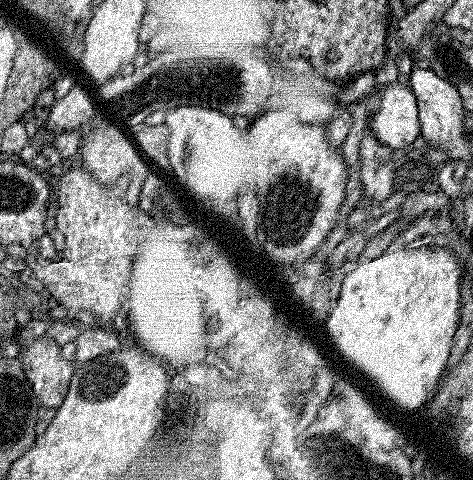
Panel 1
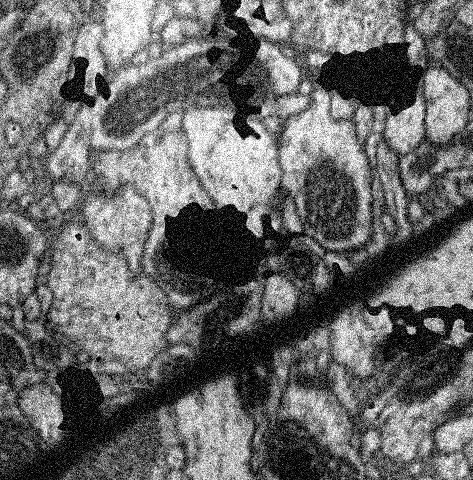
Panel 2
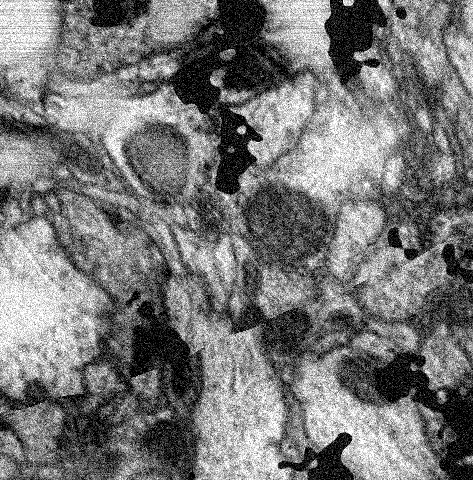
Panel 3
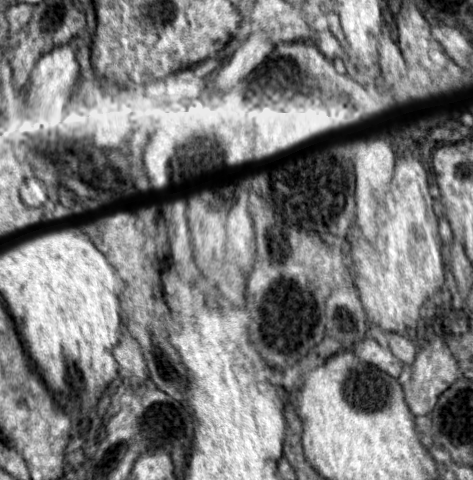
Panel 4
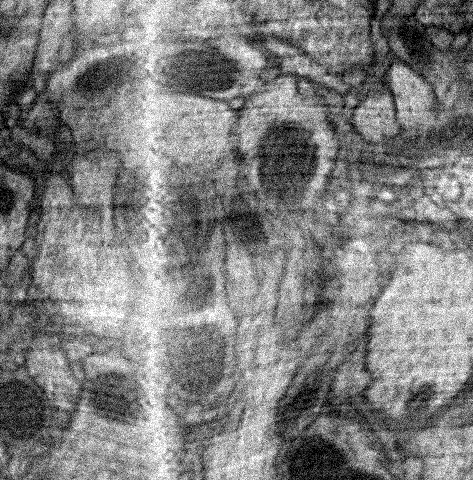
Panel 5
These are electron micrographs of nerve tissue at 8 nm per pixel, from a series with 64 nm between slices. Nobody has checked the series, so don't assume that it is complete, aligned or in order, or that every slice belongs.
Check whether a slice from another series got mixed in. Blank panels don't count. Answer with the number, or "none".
none

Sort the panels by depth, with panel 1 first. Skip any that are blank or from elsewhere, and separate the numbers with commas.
1, 2, 5, 4, 3

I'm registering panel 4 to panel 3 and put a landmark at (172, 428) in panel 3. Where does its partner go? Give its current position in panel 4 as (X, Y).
(167, 406)

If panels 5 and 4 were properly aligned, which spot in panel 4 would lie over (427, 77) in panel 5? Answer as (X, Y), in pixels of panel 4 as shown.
(34, 61)

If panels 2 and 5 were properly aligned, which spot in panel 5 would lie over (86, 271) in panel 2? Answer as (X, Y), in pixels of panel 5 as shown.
(69, 223)

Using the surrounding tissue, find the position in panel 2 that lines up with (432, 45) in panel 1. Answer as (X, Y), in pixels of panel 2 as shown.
(447, 44)

